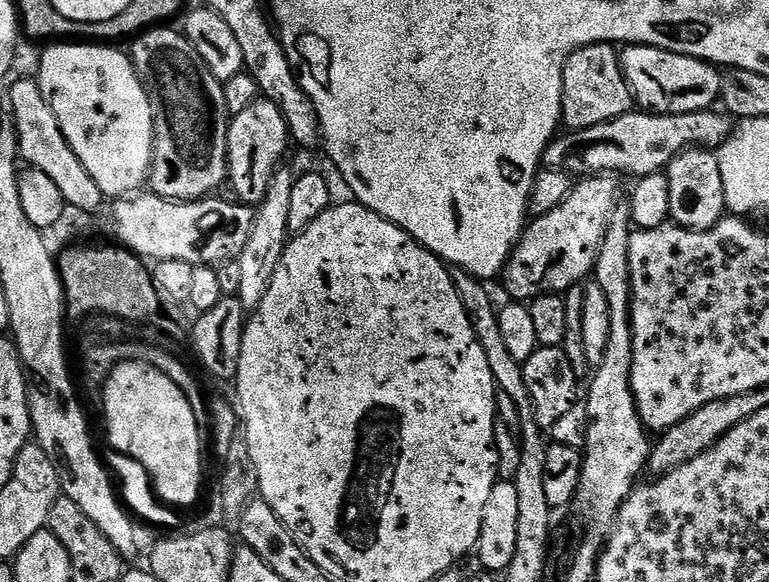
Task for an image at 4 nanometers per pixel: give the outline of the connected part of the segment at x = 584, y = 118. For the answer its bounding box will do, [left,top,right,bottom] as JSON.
[562,44,633,130]

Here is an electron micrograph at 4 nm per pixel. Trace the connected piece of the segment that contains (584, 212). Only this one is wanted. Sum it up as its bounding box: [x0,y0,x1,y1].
[502,174,622,302]

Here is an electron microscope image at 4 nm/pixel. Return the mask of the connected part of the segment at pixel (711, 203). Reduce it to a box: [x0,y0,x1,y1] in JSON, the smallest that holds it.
[666,148,726,230]

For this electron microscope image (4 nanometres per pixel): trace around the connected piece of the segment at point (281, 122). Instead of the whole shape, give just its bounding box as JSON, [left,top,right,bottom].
[228,98,288,206]

